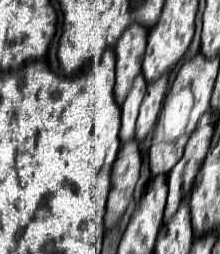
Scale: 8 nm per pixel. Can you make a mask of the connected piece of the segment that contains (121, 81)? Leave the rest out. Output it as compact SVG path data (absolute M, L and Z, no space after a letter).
M140 24L128 26L116 44L116 102L122 104L132 88L134 78L142 72L142 58L146 50L148 30Z

